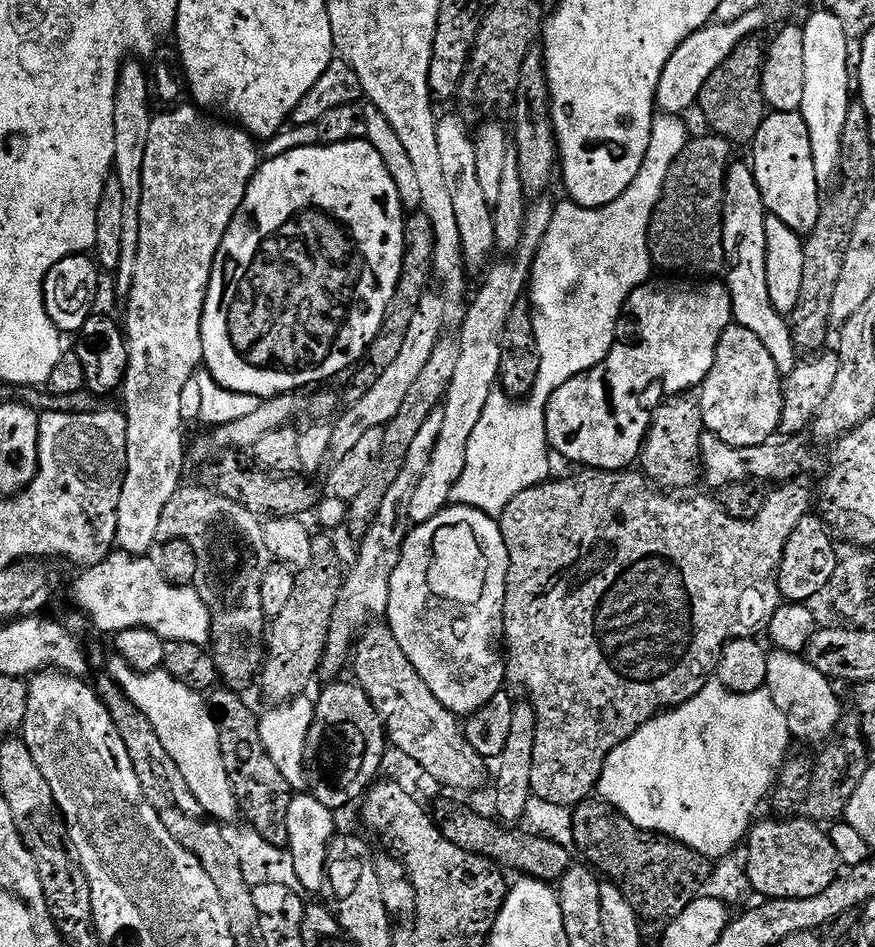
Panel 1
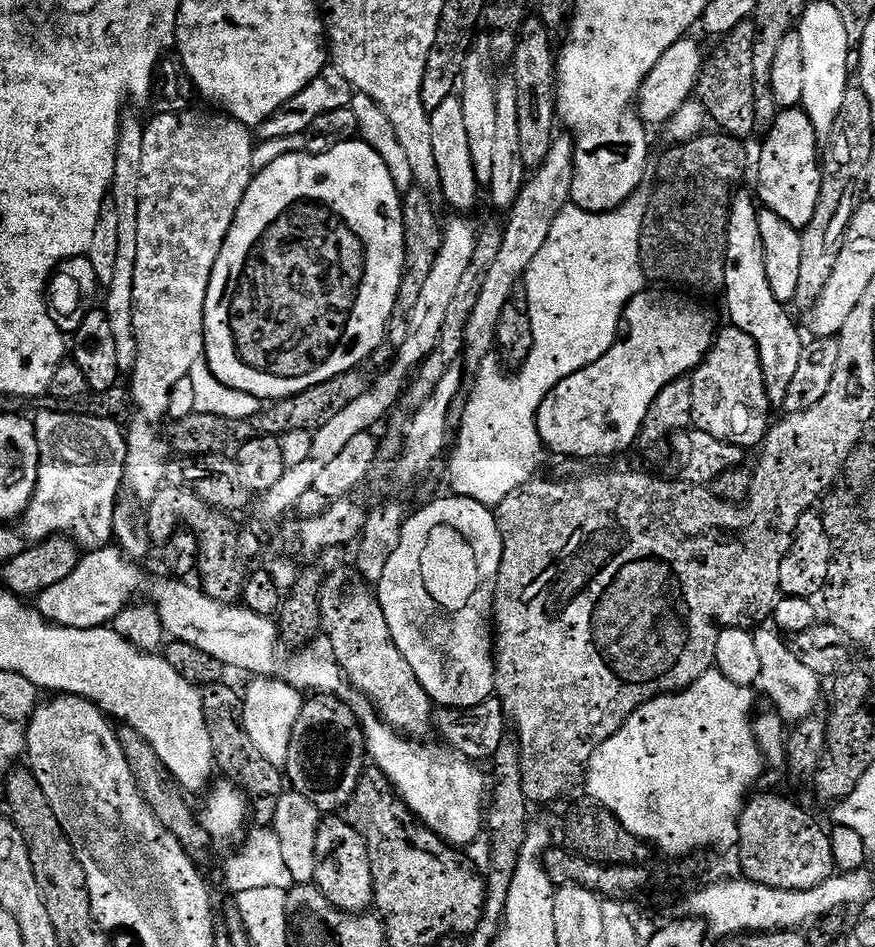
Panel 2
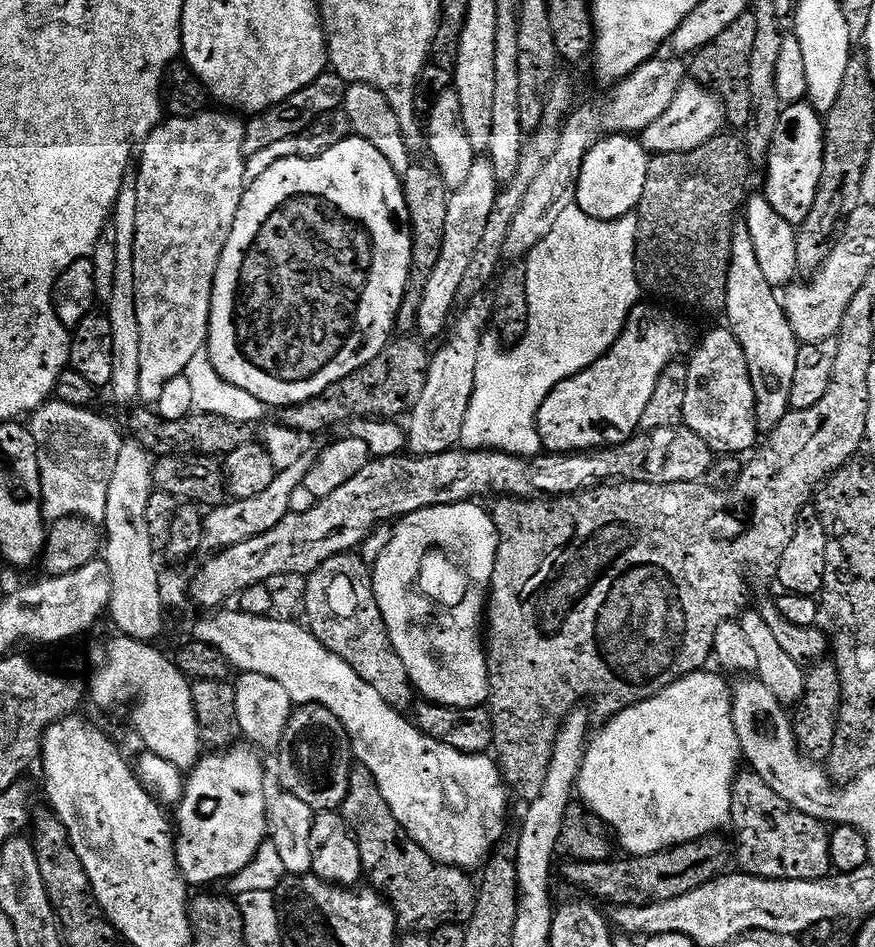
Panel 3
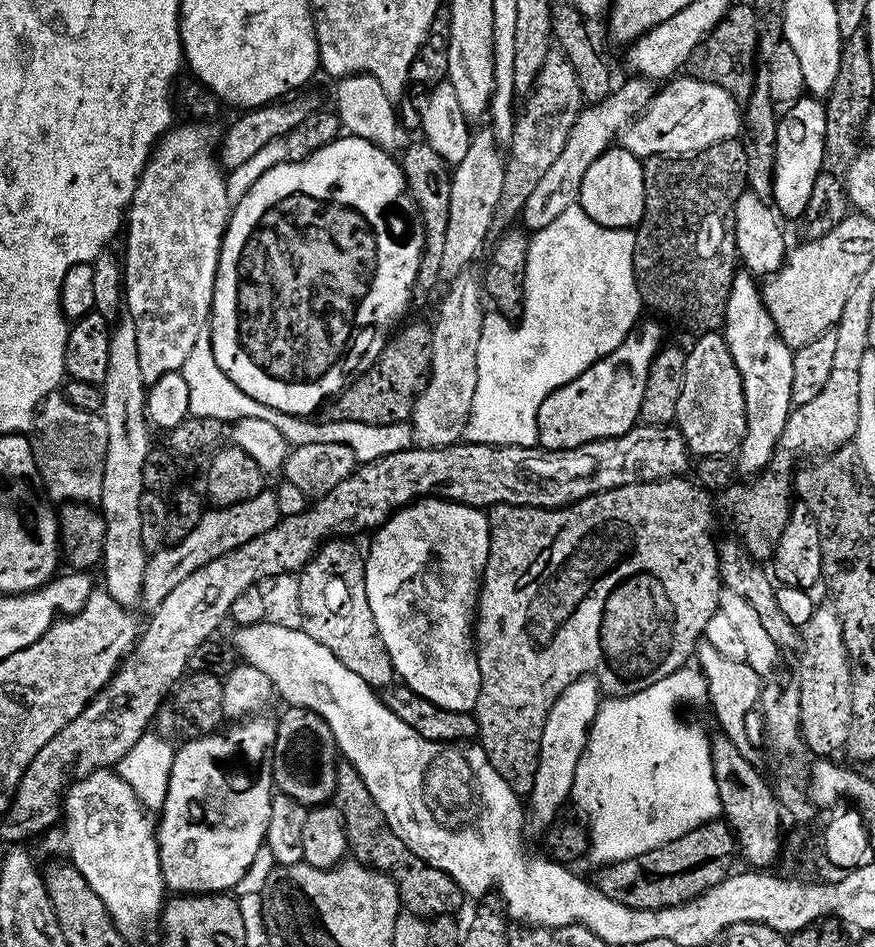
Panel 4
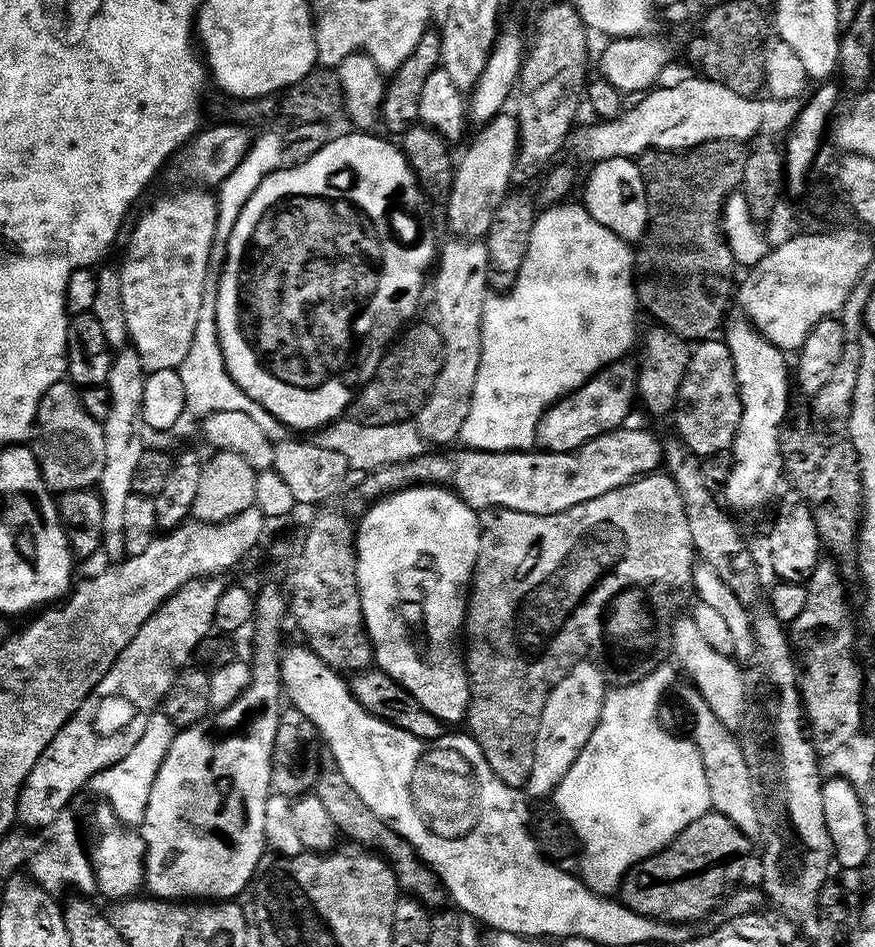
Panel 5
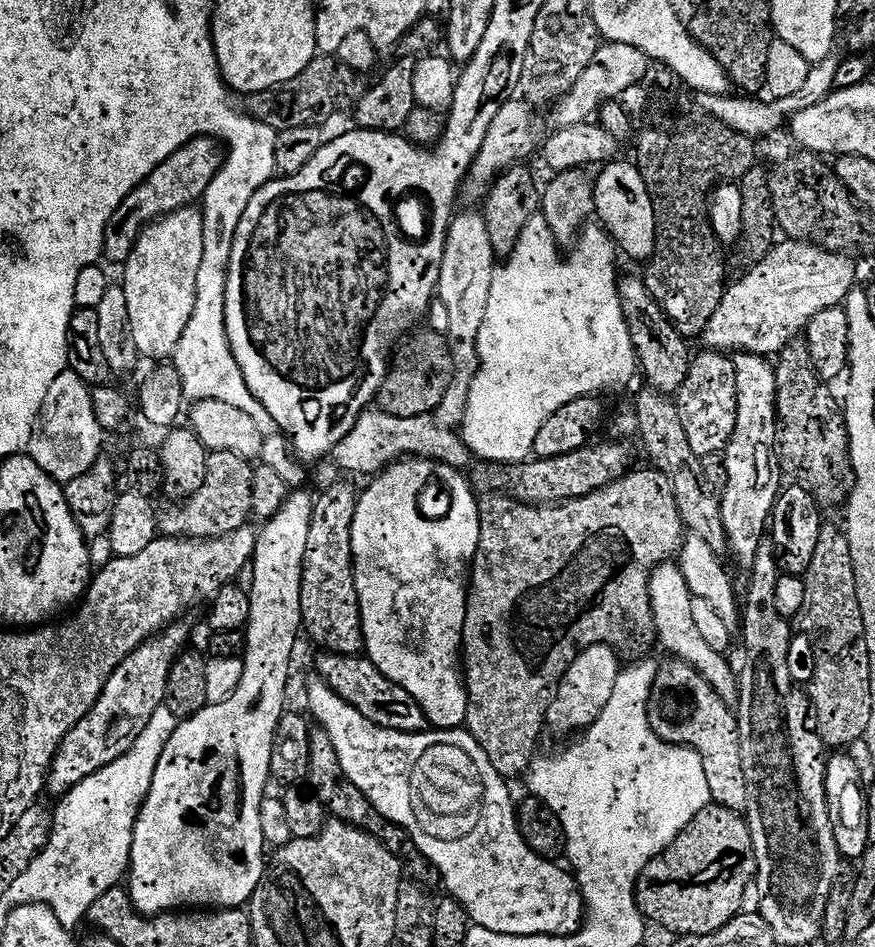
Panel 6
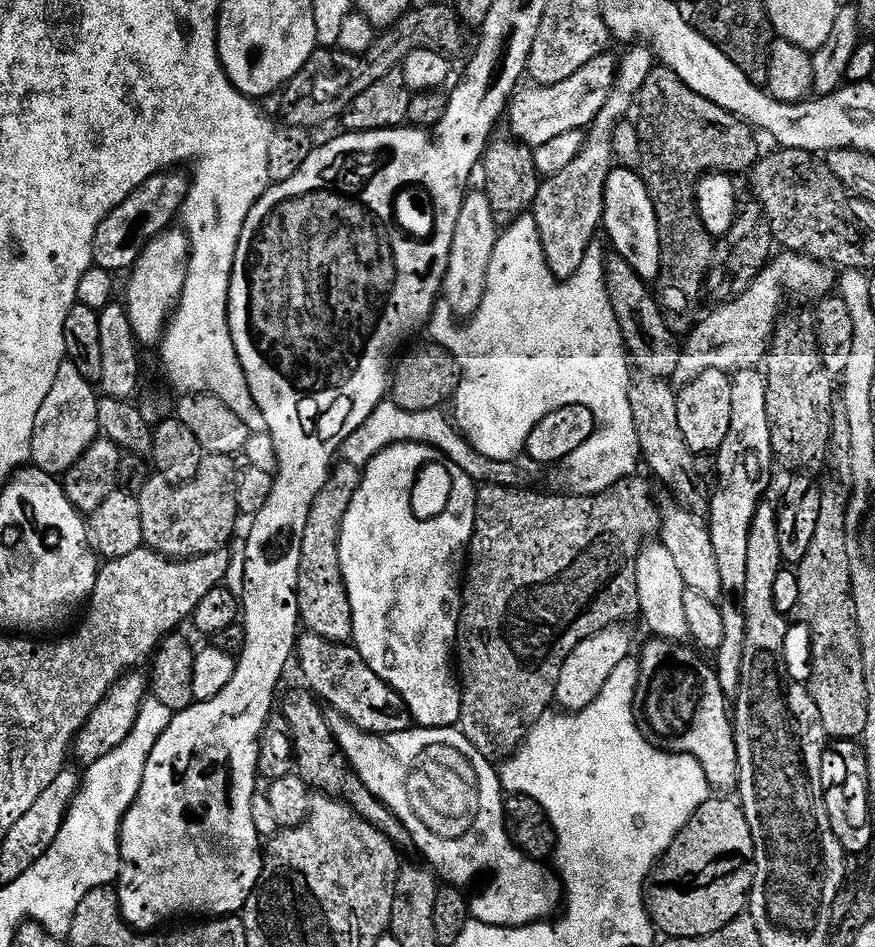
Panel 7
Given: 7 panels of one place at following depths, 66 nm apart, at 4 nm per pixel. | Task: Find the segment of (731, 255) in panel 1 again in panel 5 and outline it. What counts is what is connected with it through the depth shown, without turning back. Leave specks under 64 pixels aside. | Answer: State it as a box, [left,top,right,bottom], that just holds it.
[722,323,794,513]

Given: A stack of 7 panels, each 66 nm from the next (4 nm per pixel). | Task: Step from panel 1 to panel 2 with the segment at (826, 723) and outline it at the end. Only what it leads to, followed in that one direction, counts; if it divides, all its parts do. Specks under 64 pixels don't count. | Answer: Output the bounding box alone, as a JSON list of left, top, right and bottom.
[752,626,821,722]

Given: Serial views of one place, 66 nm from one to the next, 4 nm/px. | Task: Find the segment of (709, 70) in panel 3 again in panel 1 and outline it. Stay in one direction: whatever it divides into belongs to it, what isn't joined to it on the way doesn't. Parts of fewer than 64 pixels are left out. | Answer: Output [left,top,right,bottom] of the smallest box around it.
[698,42,766,146]

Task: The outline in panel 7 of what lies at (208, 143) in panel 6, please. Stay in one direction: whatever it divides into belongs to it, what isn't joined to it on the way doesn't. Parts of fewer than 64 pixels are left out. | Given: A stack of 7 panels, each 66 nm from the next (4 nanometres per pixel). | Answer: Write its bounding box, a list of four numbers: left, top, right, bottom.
[92,170,189,274]

